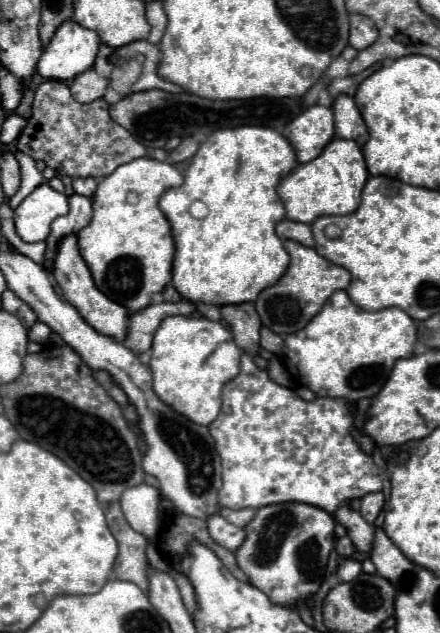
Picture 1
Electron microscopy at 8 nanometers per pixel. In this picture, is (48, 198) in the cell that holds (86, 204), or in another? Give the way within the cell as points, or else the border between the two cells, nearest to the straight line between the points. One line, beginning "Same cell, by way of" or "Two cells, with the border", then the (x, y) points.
Two cells, with the border (45, 241), (50, 234), (50, 227), (54, 219), (68, 214), (69, 203), (67, 197)

